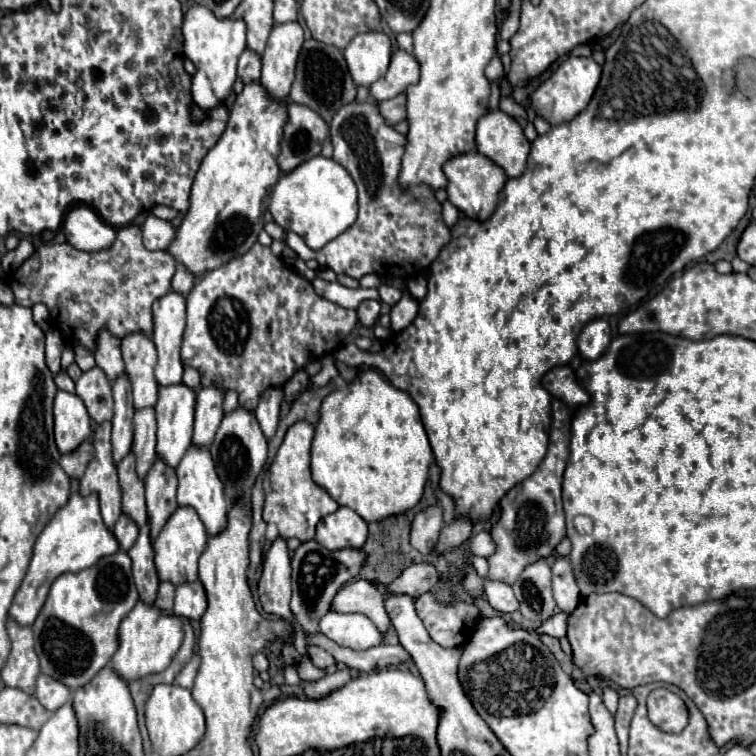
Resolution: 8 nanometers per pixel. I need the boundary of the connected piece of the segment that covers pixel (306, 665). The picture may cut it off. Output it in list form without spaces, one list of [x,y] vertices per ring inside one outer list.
[[[303,658],[303,660],[299,662],[297,672],[299,672],[299,678],[301,678],[301,680],[305,680],[305,682],[309,682],[309,680],[311,680],[311,682],[315,682],[315,680],[321,680],[321,678],[325,678],[325,676],[327,676],[323,670],[315,668],[307,658]]]

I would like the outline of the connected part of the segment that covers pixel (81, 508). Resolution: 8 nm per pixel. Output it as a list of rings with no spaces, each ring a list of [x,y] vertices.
[[[73,492],[67,500],[67,504],[47,522],[43,532],[39,534],[35,546],[33,546],[33,556],[27,568],[27,574],[15,592],[13,604],[9,608],[9,616],[15,618],[19,624],[33,624],[45,598],[47,592],[53,584],[53,580],[65,572],[79,572],[87,566],[93,566],[99,558],[109,556],[119,552],[119,542],[115,534],[105,526],[99,510],[99,496],[95,492],[83,496],[79,492]]]

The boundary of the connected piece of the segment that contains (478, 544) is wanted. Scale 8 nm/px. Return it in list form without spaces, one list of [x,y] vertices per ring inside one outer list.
[[[479,532],[477,536],[473,536],[473,540],[469,544],[469,550],[475,556],[485,556],[487,558],[487,556],[491,556],[497,550],[497,546],[495,546],[495,542],[493,542],[489,532]]]

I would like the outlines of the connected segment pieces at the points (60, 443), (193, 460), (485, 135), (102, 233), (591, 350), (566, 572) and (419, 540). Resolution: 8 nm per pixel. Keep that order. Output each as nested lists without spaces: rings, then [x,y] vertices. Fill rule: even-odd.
[[[59,390],[55,396],[55,442],[61,454],[67,454],[79,446],[91,434],[91,418],[83,400],[77,394]]]
[[[191,444],[183,456],[183,460],[177,466],[177,478],[179,478],[179,490],[177,490],[177,502],[181,506],[193,506],[201,518],[201,522],[207,528],[207,534],[217,534],[223,530],[223,522],[227,522],[227,500],[223,492],[223,482],[219,480],[215,472],[215,464],[211,458],[209,448],[201,448]]]
[[[491,110],[477,122],[477,152],[499,164],[509,178],[523,174],[531,142],[515,118],[503,110]]]
[[[75,206],[67,212],[61,226],[67,242],[83,252],[97,252],[111,246],[115,240],[115,230],[101,222],[87,206]]]
[[[601,318],[589,322],[589,324],[581,330],[581,334],[579,334],[579,338],[577,338],[579,352],[581,352],[581,356],[587,358],[587,360],[599,358],[599,356],[607,350],[609,342],[611,342],[611,328],[609,328],[609,324],[607,324],[605,320],[601,320]]]
[[[557,558],[553,562],[553,598],[557,608],[565,614],[571,614],[579,604],[579,588],[575,584],[571,564],[567,558]]]
[[[439,506],[421,510],[411,526],[411,546],[421,554],[431,554],[443,526],[443,512]]]

